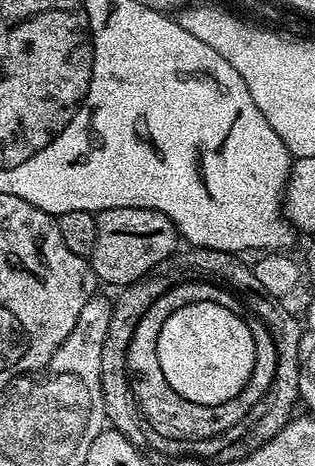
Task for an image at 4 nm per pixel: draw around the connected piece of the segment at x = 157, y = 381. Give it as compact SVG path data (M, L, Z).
M139 319L139 324L135 327L131 344L127 349L128 379L146 426L163 437L177 439L177 441L193 442L222 434L221 419L225 415L221 409L211 409L209 404L194 403L183 398L164 378L158 355L158 337L162 331L159 323L164 323L164 321Z

